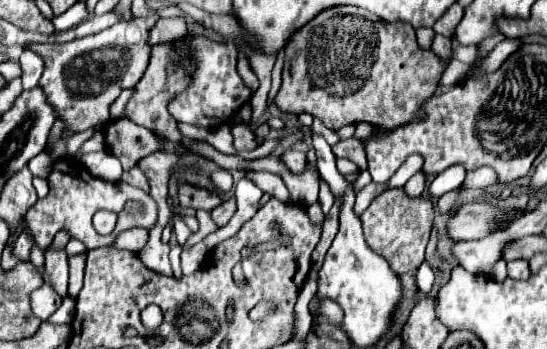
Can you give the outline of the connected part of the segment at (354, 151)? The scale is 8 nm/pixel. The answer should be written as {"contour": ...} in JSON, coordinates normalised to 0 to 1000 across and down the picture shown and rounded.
{"contour":[[[654,395],[622,401],[618,413],[611,413],[611,418],[607,418],[607,436],[611,436],[618,453],[636,453],[636,458],[644,458],[658,487],[669,487],[665,401],[654,401]]]}

